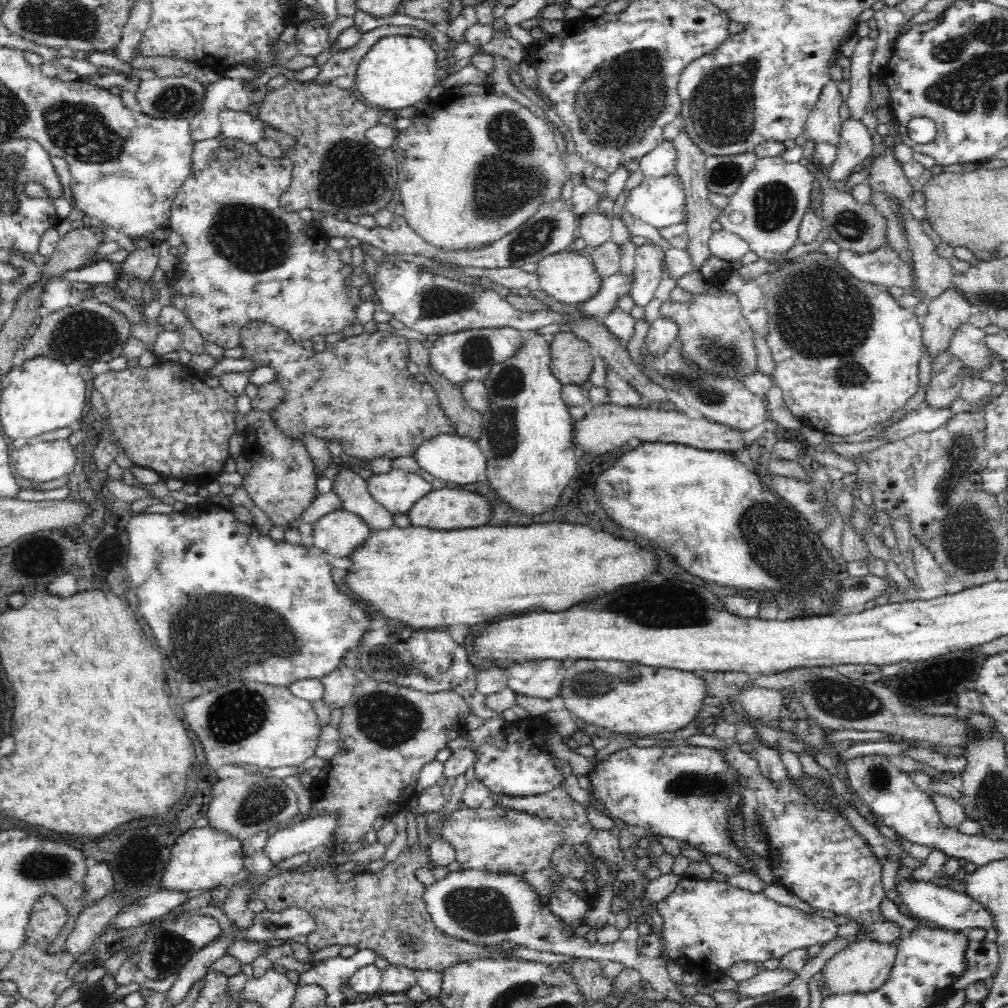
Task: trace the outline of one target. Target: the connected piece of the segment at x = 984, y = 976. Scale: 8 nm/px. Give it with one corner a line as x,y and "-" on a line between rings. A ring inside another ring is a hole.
969,940
966,946
965,957
967,960
966,970
958,980
952,982
949,990
946,991
948,997
952,992
966,988
969,984
985,981
997,973
999,967
999,948
997,942
984,940

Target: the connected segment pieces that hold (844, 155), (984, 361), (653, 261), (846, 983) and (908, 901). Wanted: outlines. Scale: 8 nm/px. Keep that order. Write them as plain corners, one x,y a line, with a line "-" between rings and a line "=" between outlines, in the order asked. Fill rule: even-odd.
846,119
842,122
842,128
839,136
839,146
837,148
837,155
830,168
826,171
826,175
831,183
843,181
849,178
854,172
854,168
858,166
866,157
872,152
872,133
868,131
861,120
=
969,322
961,324
949,340
949,351
958,357
968,371
985,369
994,357
1000,357
986,346
986,333
=
654,244
638,245
635,251
634,280
630,295
636,306
646,306
662,279
665,252
=
864,939
842,948
820,970
826,978
828,990
831,994
866,994
878,990
890,976
898,946
898,943
886,944
=
912,876
896,882
896,892
902,899
902,903
908,907
910,914
916,916
916,920
926,920
934,922
938,928
948,929
956,932
970,931
974,928
990,930
993,928
993,916
990,912
976,900
967,894
955,892
950,888
936,886
932,882
921,882

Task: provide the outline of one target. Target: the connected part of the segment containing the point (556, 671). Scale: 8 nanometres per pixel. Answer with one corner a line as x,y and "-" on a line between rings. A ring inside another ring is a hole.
553,659
515,662
507,669
507,686
520,694
554,699
565,673
563,662

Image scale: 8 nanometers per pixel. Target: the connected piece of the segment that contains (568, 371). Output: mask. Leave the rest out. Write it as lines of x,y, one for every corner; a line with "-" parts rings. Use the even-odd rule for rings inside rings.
564,329
549,339
549,343
549,367
562,385
581,386
589,380
595,354
589,342

